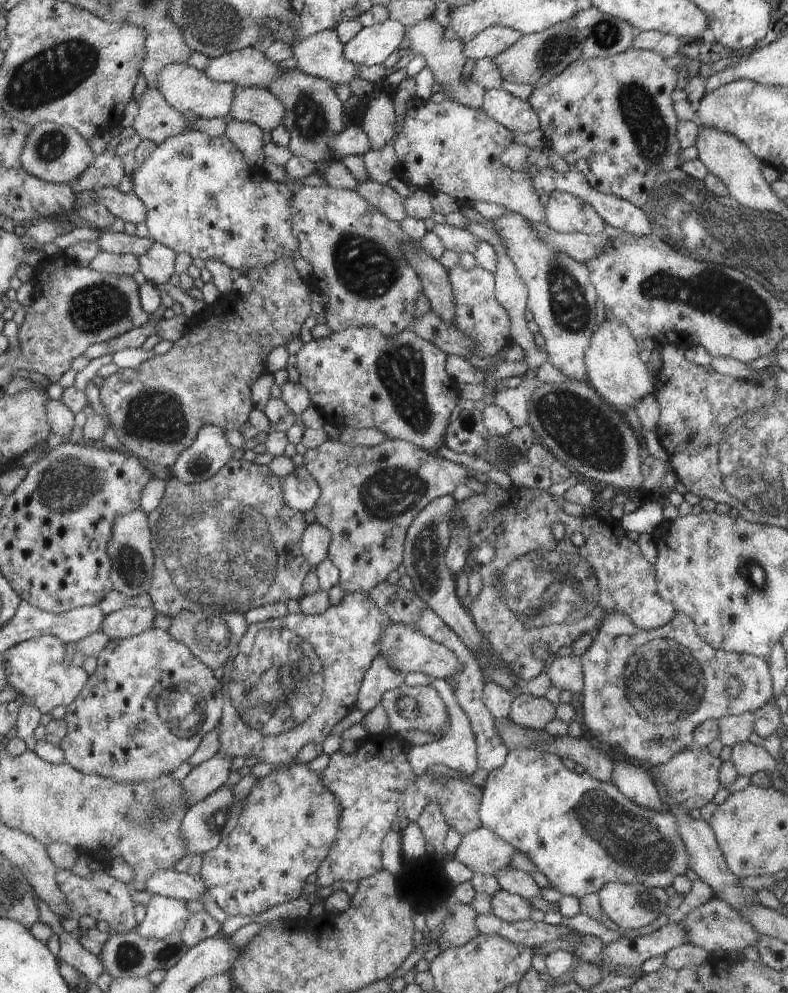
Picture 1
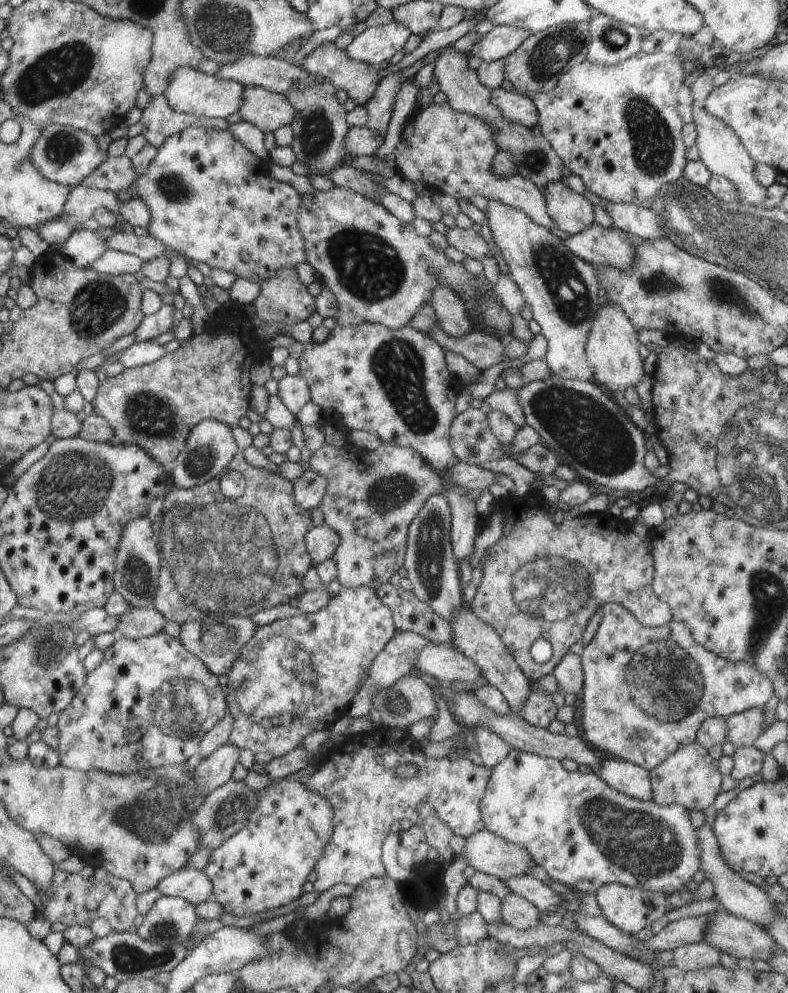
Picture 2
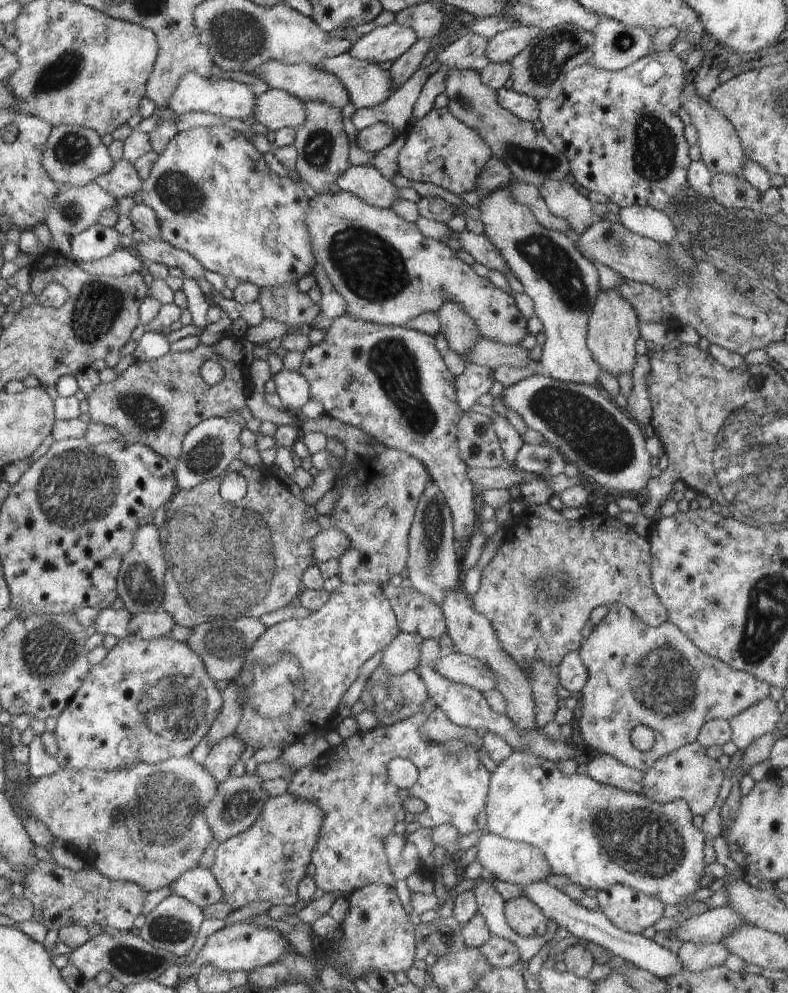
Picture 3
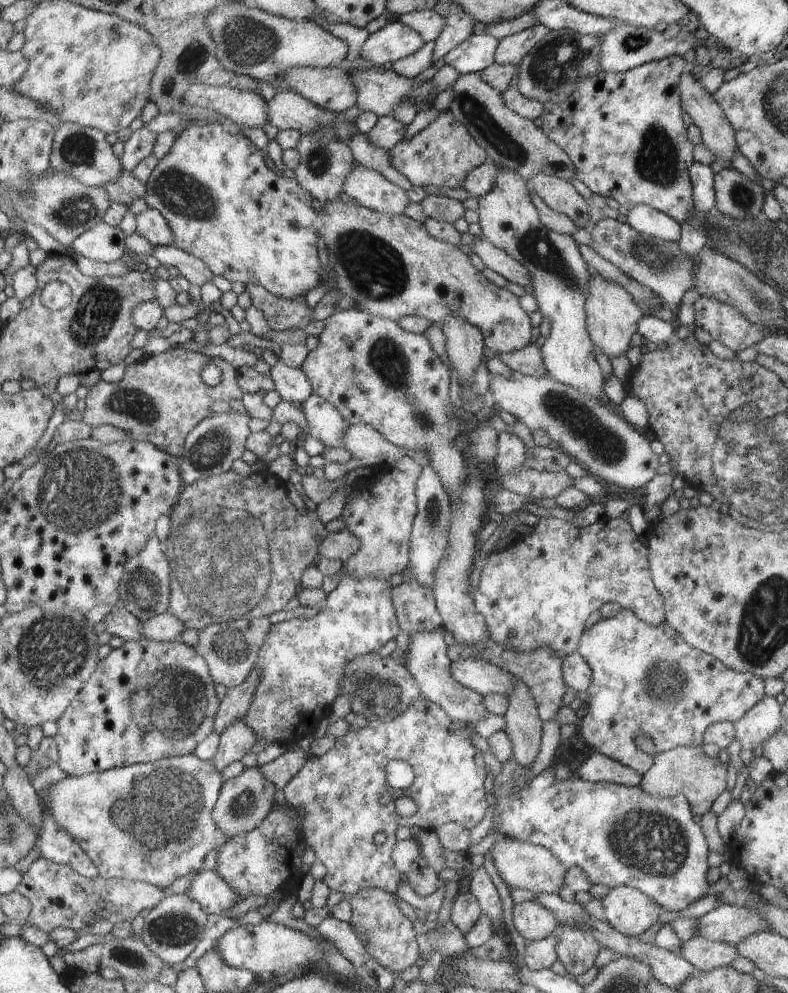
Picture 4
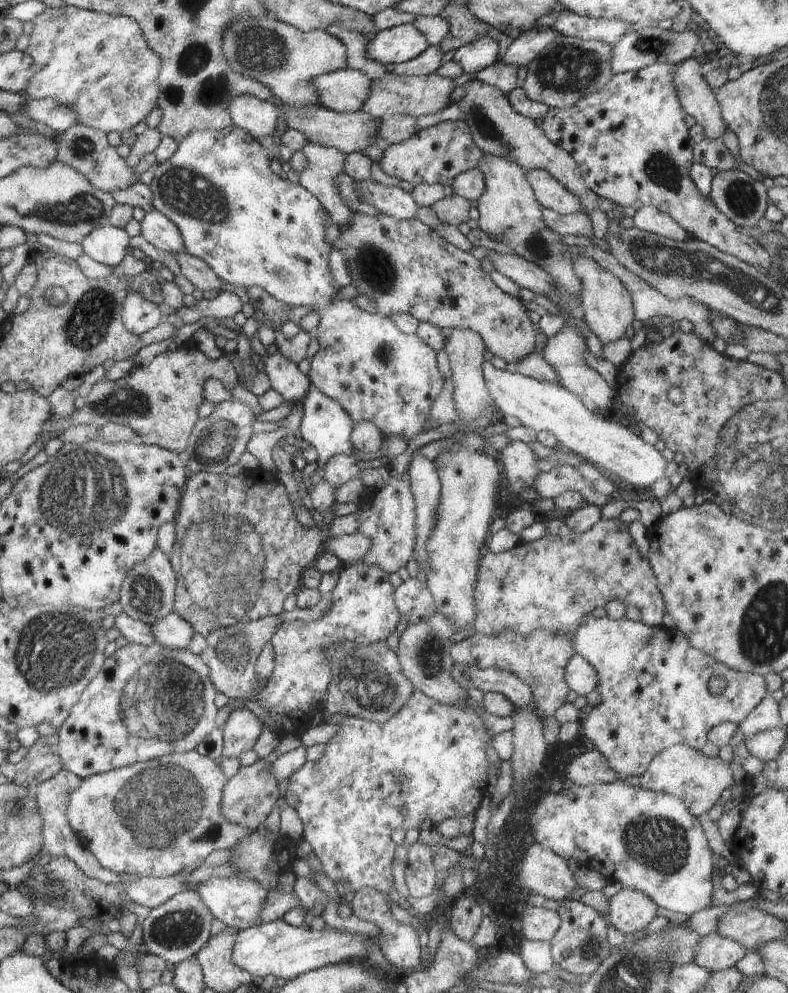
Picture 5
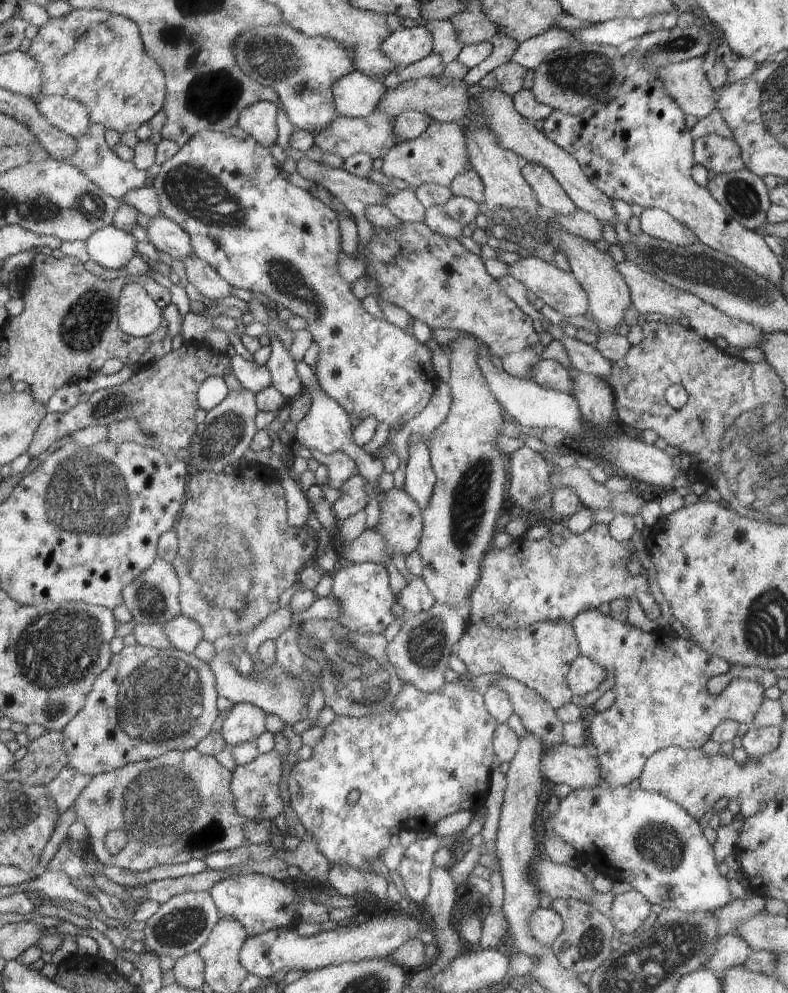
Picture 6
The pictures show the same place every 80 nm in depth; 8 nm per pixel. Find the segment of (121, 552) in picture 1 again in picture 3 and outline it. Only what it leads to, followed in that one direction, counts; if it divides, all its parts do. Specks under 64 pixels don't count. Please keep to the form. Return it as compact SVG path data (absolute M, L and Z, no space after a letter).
M154 524L140 526L132 538L132 550L128 550L120 560L119 574L116 576L117 595L124 601L125 610L131 614L160 611L164 594L164 572L167 569L160 547L159 530Z

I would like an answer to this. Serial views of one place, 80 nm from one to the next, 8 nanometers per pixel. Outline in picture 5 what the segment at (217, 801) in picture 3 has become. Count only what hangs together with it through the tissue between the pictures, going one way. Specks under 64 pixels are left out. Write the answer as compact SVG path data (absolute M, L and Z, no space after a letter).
M257 759L247 767L240 767L237 774L227 780L223 790L221 811L231 822L246 827L251 831L263 827L264 820L276 803L281 803L278 792L278 782L271 771L271 764L266 759Z

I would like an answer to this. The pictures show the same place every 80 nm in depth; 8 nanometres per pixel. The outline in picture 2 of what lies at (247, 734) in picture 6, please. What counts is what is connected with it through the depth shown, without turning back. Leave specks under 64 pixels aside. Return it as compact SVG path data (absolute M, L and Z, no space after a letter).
M224 744L208 758L203 759L192 771L196 790L202 794L210 794L232 779L232 774L238 763L240 751L232 744Z

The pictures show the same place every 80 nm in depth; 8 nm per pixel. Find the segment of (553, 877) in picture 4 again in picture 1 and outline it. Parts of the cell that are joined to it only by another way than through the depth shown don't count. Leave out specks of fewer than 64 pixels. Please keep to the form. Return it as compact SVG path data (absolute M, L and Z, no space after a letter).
M481 827L462 835L460 842L452 847L455 860L472 873L495 875L498 870L508 868L516 850L500 840L494 832Z

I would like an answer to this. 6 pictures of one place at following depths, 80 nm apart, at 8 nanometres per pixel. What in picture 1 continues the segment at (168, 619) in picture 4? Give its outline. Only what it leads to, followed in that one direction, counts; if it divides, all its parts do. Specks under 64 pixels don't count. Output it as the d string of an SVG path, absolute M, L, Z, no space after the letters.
M134 606L122 607L117 612L104 616L100 630L110 640L128 639L153 628L154 618L156 618L154 609Z

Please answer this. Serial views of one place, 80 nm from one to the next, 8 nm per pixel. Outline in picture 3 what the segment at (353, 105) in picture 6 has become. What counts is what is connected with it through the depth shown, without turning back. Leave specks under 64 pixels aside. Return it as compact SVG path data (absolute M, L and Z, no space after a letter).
M276 60L264 62L260 68L250 70L251 76L262 79L270 89L284 90L291 96L298 98L300 101L314 100L315 102L326 102L330 106L336 106L343 109L346 104L350 104L350 96L346 88L340 84L340 80L324 70L316 70L308 63L284 63Z

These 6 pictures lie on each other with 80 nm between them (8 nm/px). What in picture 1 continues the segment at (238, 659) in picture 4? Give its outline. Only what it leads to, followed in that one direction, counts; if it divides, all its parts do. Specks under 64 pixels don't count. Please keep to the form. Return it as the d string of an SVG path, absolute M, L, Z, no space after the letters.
M208 606L204 610L198 610L198 612L182 610L178 616L170 616L170 618L168 634L174 637L177 642L182 642L196 658L206 664L212 671L227 665L228 658L238 648L240 638L244 638L246 628L249 626L242 614L231 611L210 610Z

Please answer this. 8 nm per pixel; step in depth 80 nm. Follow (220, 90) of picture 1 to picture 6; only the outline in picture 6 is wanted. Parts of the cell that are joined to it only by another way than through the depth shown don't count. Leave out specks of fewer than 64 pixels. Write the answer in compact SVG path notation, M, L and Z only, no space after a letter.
M260 101L253 105L247 106L239 115L237 120L238 126L242 127L258 144L261 144L265 149L274 148L276 146L276 138L278 131L276 129L276 114L278 114L278 104L268 101Z

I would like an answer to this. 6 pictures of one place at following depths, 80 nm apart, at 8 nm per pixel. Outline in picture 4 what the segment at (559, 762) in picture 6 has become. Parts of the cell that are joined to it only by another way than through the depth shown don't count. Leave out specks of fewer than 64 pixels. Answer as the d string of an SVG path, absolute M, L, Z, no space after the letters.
M595 751L573 773L585 781L613 782L627 787L638 787L641 776L632 769Z

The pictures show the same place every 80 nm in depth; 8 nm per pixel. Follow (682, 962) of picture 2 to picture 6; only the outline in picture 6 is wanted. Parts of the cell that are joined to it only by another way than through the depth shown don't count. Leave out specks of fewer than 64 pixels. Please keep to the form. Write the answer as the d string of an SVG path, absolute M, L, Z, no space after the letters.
M722 935L706 968L710 971L723 971L738 967L743 965L753 952L753 948L740 935Z

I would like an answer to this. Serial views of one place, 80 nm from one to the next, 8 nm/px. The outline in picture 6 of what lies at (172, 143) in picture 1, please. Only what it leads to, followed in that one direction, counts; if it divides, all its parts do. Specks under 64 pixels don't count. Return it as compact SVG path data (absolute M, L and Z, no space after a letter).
M238 125L222 132L212 130L198 133L192 136L188 142L185 142L184 146L181 146L180 150L172 158L161 164L160 171L156 178L153 179L152 188L157 194L161 214L173 220L177 225L180 225L182 230L189 234L192 241L193 254L212 266L230 286L233 286L233 288L244 288L244 290L248 290L251 293L262 293L270 301L274 302L278 309L287 308L295 316L300 316L300 318L306 320L306 330L319 346L319 359L314 369L315 375L321 389L334 402L337 402L349 416L359 418L360 420L373 416L378 423L384 422L390 428L398 426L402 422L404 424L424 410L424 407L430 402L434 394L436 384L439 382L436 371L432 367L432 352L423 343L417 341L414 336L409 336L404 330L394 326L390 321L377 319L364 309L361 300L352 293L351 284L345 281L340 271L338 271L338 258L340 258L342 250L341 230L339 222L336 220L337 214L325 206L318 198L312 196L309 190L305 191L284 179L281 175L282 171L276 166L279 159L279 155L273 154L261 144L258 144L252 136Z

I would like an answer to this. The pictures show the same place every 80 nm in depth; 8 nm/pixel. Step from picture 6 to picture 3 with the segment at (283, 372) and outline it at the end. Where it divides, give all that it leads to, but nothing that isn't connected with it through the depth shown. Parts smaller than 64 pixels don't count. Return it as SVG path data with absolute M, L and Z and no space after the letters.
M283 369L273 378L276 383L275 394L278 394L288 413L298 413L311 400L308 380L299 372Z

